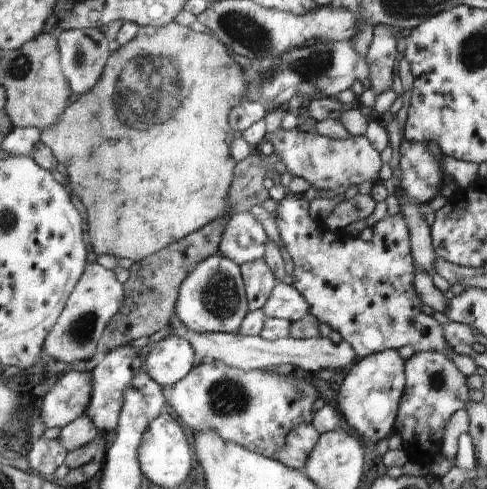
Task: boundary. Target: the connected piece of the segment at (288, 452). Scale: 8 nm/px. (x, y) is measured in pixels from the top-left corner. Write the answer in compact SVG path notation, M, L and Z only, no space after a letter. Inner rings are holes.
M302 424L290 432L286 438L286 446L280 450L278 456L274 456L274 459L280 460L284 466L303 471L306 460L310 458L320 440L321 435L312 424Z

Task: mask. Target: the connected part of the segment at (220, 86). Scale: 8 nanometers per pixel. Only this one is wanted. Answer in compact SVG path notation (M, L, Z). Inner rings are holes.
M177 21L170 25L160 26L160 28L158 26L144 26L136 40L132 40L126 46L121 46L118 52L112 54L105 71L105 74L114 72L120 78L118 88L114 90L116 92L114 94L114 112L118 118L102 118L102 90L100 90L100 86L96 86L94 90L86 92L78 101L68 107L62 120L58 120L56 126L46 127L41 131L42 138L40 140L58 156L60 163L67 167L68 177L72 180L75 193L81 196L89 209L91 219L89 239L91 247L97 255L109 254L119 257L119 259L130 259L134 263L140 262L189 237L190 234L200 231L214 220L230 214L232 208L230 208L229 197L234 185L234 168L237 164L233 156L235 131L232 128L230 116L232 116L234 107L246 101L246 82L248 80L246 80L242 66L235 62L234 58L228 54L228 50L232 51L212 32L211 34L195 32L192 28L185 27Z

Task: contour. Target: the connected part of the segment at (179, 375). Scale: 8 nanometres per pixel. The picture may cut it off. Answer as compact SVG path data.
M170 335L153 345L145 369L162 387L172 388L196 370L196 355L188 338Z

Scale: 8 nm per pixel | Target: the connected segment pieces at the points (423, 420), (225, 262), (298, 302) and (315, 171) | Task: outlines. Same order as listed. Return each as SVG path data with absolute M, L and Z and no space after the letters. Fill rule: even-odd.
M436 351L415 352L405 362L406 388L393 433L400 436L404 444L424 444L426 440L432 442L432 436L447 427L450 416L458 408L465 408L464 404L468 402L467 376L454 366L446 354Z
M221 253L204 260L182 284L177 316L189 330L202 334L238 334L246 314L250 312L249 299L241 276L239 264Z
M280 282L270 294L263 310L266 317L285 319L294 323L310 313L311 307L294 286Z
M297 127L292 130L278 128L274 135L266 134L263 142L270 142L274 147L274 154L286 166L286 178L302 178L308 186L321 191L332 190L336 197L343 197L351 186L358 186L365 181L374 183L382 164L380 154L365 135L334 140L315 131L302 132Z

